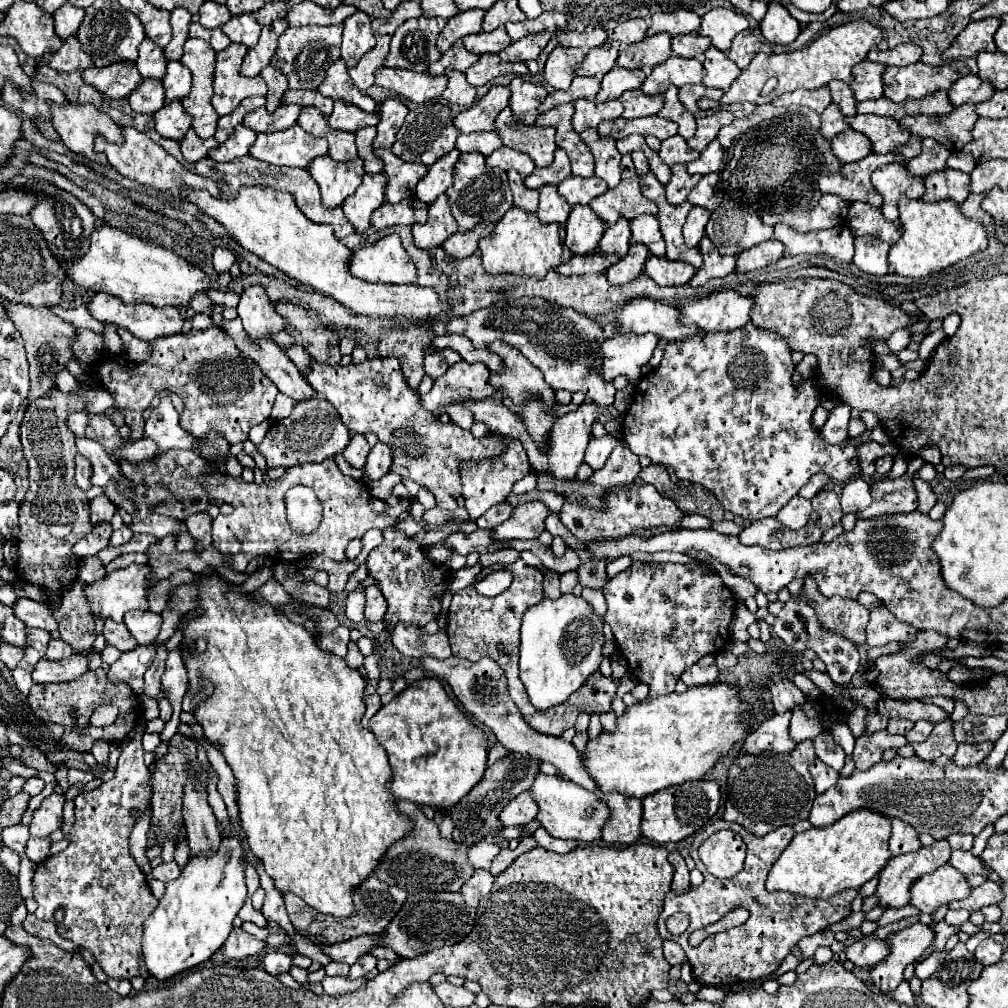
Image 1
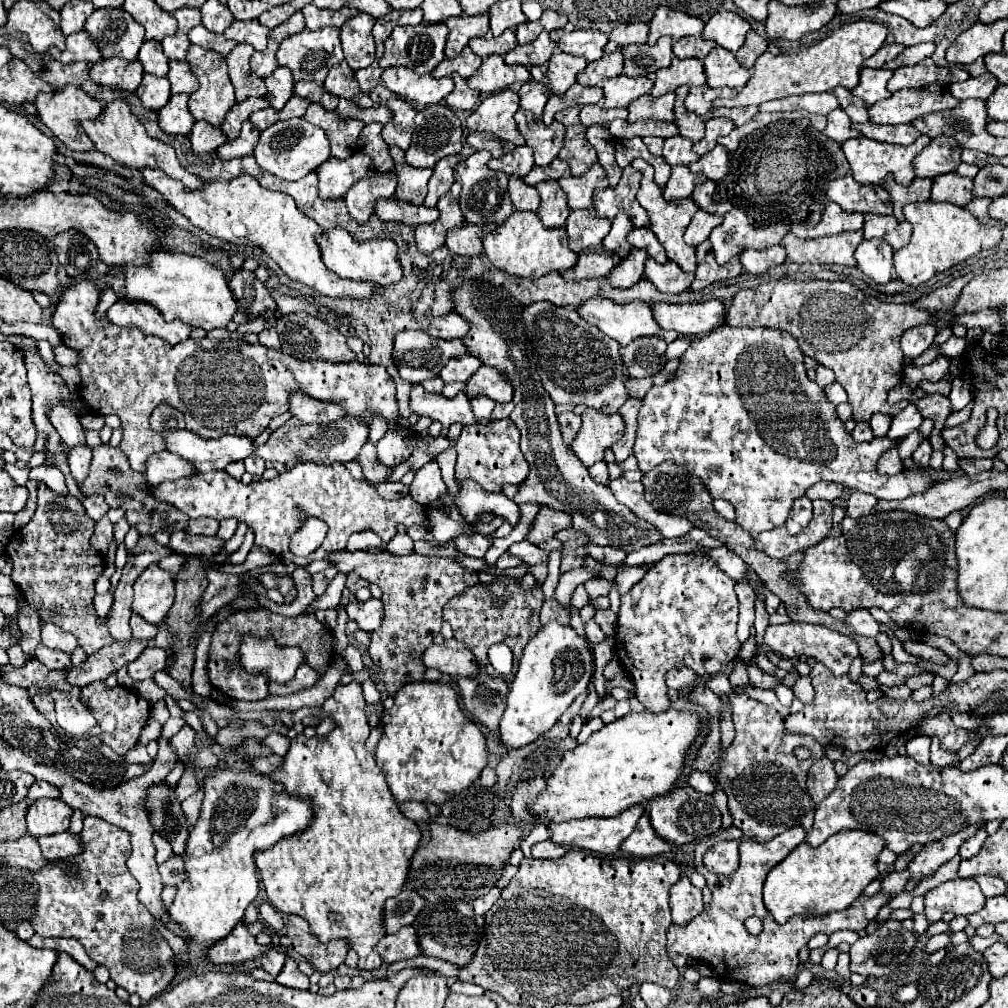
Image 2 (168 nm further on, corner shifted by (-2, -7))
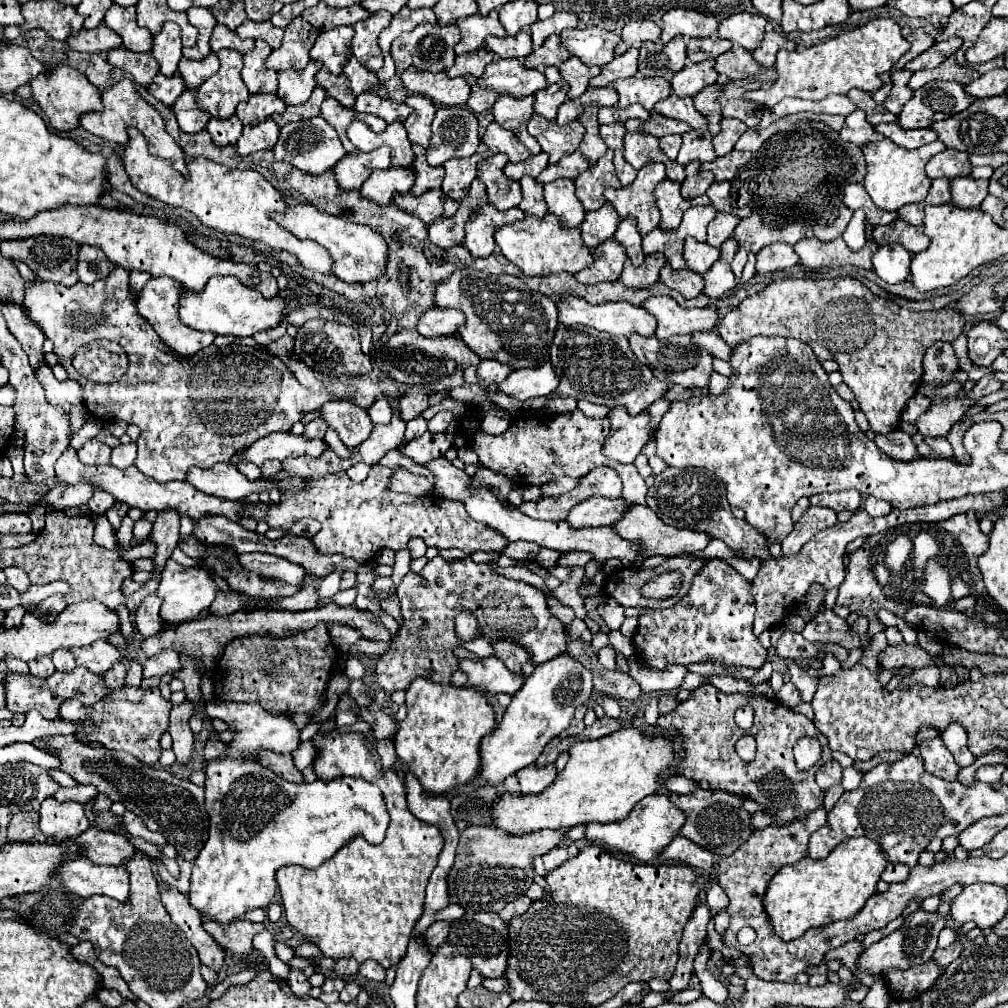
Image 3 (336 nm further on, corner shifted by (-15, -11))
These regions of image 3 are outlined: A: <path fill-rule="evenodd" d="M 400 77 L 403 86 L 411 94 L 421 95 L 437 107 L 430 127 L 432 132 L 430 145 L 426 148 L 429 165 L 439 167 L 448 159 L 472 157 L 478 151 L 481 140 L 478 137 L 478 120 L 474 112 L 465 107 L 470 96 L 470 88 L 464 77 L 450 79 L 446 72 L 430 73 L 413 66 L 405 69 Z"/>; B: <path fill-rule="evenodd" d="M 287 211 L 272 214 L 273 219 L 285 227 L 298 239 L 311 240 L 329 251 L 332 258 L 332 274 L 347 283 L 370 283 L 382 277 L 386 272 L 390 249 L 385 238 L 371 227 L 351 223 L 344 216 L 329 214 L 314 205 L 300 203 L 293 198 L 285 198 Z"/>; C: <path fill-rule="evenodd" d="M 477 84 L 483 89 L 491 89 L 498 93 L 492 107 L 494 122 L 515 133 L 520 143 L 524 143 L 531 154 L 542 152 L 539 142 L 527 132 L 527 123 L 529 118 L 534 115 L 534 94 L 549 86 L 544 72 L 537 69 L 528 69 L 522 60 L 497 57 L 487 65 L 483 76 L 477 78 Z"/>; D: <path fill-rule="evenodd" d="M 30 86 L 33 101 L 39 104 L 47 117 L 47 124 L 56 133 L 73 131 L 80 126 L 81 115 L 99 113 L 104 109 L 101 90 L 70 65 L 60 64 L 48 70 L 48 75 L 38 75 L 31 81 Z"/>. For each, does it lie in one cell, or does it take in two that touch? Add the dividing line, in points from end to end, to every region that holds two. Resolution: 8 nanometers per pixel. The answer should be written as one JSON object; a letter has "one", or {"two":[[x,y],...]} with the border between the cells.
{"A":{"two":[[464,107],[462,105],[445,105],[437,108]]},"B":"one","C":{"two":[[498,95],[509,94],[516,97],[533,95]]},"D":"one"}

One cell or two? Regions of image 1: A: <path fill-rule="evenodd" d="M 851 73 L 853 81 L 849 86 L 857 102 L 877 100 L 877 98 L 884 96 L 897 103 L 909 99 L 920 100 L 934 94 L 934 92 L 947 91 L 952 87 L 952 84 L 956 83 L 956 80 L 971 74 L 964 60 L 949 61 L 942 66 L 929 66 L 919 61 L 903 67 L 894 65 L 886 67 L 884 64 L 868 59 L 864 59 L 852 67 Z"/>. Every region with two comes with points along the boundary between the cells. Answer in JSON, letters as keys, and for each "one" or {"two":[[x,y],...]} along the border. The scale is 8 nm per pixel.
{"A":{"two":[[887,67],[881,76],[883,95]]}}

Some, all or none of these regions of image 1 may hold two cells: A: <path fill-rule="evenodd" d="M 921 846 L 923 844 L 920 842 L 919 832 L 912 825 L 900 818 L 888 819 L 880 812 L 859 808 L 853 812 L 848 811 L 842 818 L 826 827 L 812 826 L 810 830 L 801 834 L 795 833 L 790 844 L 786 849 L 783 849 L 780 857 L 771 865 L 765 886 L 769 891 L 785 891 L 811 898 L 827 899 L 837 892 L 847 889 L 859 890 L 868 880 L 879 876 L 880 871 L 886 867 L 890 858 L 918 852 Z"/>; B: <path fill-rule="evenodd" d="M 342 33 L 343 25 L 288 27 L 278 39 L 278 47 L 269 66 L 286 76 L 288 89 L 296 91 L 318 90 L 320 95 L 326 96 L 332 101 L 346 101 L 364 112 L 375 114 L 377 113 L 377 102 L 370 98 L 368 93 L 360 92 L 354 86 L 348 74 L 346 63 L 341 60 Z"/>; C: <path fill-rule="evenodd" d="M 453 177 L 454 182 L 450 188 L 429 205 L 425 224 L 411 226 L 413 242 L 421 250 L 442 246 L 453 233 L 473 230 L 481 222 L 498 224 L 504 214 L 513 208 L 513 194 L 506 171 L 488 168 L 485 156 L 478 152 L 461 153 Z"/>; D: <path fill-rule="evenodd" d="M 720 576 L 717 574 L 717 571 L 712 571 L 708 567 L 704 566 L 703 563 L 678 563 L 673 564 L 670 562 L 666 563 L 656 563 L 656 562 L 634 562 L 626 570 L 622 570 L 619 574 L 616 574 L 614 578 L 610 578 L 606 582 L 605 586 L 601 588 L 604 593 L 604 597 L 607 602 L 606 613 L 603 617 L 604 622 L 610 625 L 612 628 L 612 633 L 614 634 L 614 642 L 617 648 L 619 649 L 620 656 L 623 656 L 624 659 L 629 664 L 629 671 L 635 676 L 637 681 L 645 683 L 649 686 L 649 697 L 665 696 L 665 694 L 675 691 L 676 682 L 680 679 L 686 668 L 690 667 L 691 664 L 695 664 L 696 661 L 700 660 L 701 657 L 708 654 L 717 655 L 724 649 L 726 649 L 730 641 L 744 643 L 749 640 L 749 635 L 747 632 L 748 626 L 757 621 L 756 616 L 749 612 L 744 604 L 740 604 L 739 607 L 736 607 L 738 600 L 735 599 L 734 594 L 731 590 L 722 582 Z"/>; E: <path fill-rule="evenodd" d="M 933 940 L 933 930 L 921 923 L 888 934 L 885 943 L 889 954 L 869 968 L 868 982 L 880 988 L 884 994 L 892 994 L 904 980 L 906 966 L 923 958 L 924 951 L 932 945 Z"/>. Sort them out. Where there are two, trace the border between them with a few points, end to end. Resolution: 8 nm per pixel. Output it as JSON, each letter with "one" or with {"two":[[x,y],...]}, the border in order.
{"A":{"two":[[891,819],[888,846],[889,851],[893,855]]},"B":{"two":[[340,59],[325,72],[323,80],[317,89]]},"C":{"two":[[446,193],[450,213],[455,219],[459,230]]},"D":{"two":[[735,606],[728,624],[728,638],[730,640]]},"E":"one"}

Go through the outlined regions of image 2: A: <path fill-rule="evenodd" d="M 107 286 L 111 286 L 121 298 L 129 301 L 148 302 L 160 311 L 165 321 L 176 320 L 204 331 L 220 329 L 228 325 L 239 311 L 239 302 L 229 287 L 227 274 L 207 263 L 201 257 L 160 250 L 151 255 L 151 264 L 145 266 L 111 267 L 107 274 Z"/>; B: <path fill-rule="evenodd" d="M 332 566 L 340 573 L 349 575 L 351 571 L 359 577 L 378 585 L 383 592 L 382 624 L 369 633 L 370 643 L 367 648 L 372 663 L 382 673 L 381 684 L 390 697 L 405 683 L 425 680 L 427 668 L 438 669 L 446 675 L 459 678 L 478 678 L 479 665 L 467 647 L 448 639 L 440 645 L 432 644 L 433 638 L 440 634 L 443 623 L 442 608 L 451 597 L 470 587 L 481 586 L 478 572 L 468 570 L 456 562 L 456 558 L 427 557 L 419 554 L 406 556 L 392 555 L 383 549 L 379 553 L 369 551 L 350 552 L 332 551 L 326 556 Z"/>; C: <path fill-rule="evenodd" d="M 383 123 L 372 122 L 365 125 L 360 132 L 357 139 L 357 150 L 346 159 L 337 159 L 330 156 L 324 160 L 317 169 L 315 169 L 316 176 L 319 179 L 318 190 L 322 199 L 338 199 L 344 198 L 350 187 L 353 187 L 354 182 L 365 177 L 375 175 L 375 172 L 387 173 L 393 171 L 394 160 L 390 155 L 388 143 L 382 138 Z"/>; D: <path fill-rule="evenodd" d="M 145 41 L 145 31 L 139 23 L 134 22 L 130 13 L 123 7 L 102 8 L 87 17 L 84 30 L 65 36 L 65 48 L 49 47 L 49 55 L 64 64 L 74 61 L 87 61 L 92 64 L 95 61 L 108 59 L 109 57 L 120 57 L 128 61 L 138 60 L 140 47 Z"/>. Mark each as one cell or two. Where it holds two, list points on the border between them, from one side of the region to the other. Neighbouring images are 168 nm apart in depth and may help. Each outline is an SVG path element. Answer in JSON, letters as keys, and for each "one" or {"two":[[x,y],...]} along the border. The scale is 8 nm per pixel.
{"A":"one","B":{"two":[[431,644],[423,651],[421,657],[422,662],[427,667]]},"C":{"two":[[357,150],[361,150],[371,158],[375,171]]},"D":{"two":[[84,30],[99,49],[103,58]]}}

